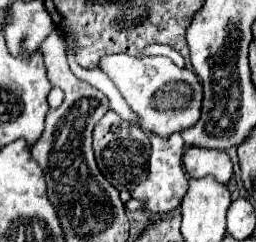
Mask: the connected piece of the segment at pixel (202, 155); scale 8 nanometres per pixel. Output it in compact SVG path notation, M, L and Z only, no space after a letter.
M188 147L182 157L188 177L208 177L212 175L218 183L228 183L232 177L232 161L226 151L206 149L206 147Z

